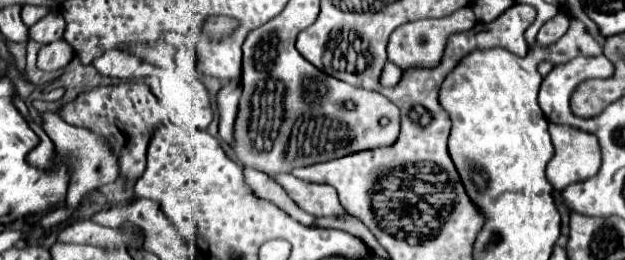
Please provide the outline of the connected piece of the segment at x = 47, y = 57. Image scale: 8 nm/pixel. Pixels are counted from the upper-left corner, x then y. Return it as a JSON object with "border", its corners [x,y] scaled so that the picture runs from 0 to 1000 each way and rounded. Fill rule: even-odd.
{"border":[[[102,154],[67,177],[61,200],[61,262],[70,277],[96,277],[112,238],[115,208],[115,185]]]}

